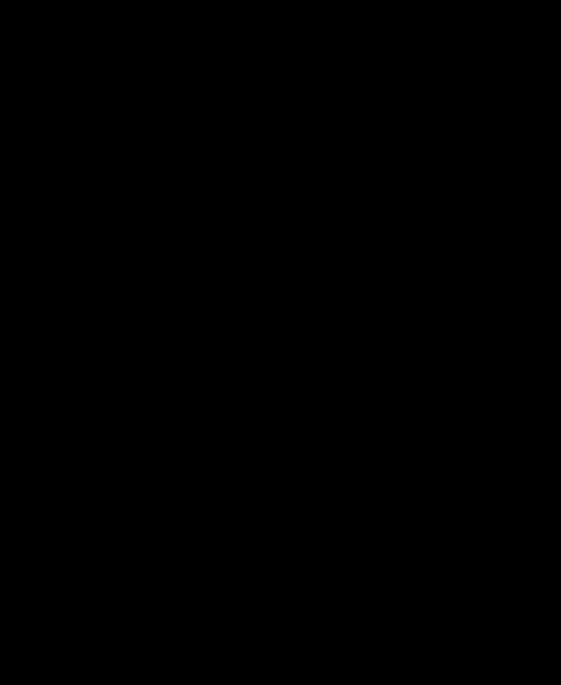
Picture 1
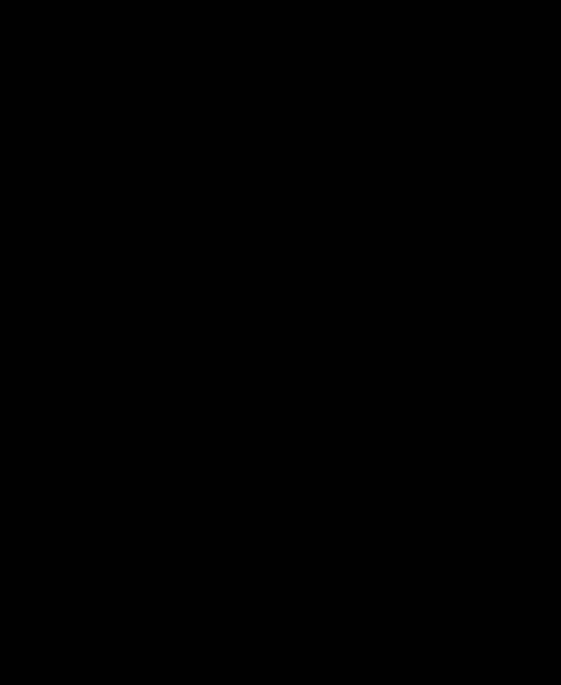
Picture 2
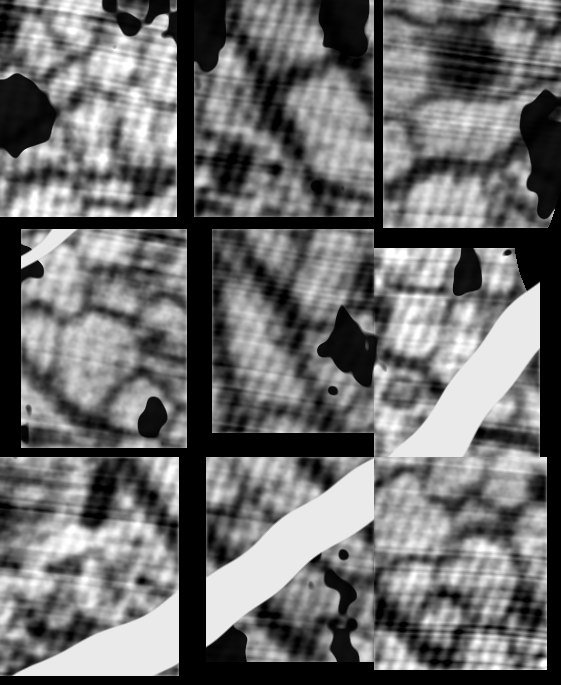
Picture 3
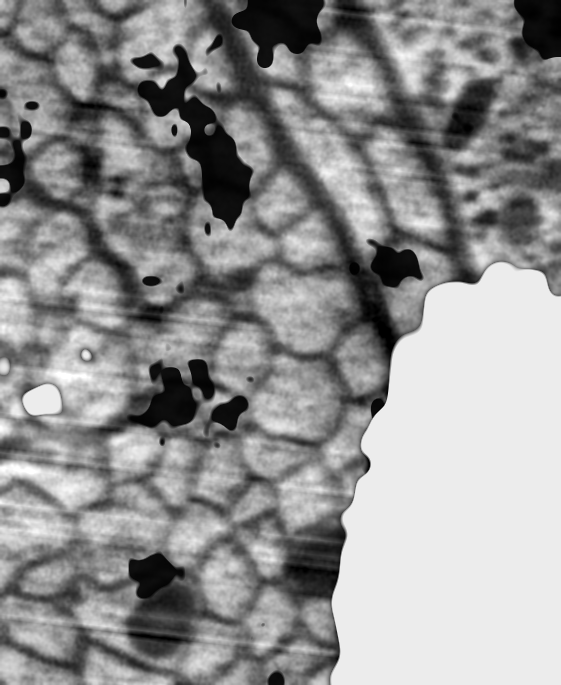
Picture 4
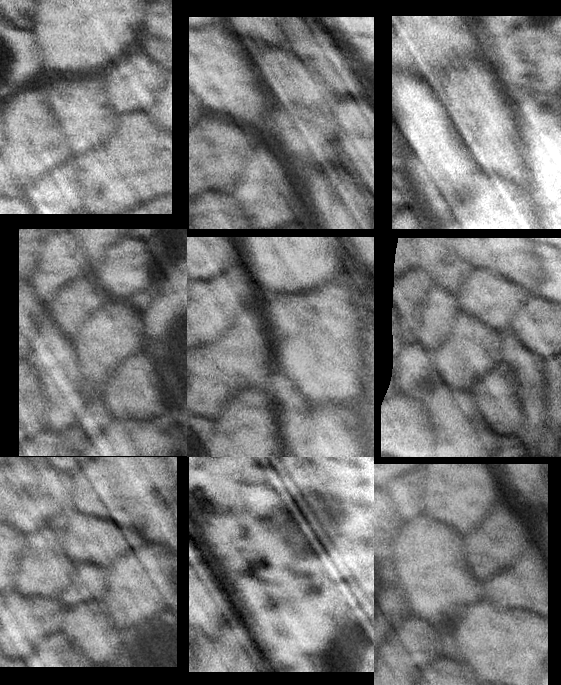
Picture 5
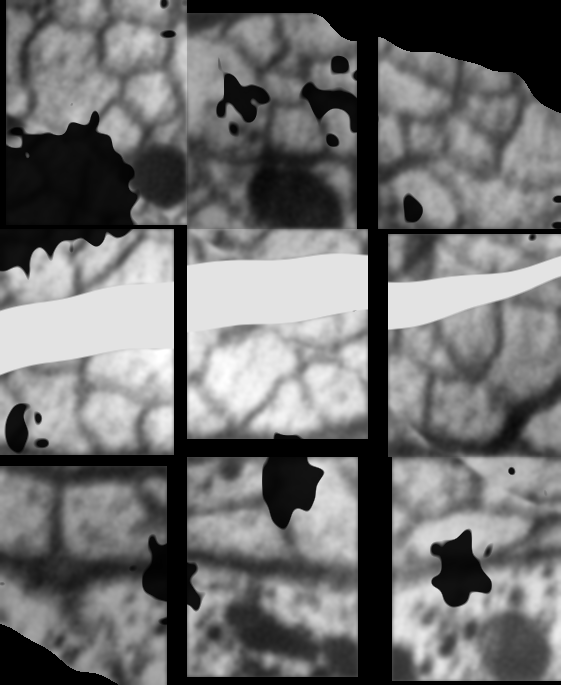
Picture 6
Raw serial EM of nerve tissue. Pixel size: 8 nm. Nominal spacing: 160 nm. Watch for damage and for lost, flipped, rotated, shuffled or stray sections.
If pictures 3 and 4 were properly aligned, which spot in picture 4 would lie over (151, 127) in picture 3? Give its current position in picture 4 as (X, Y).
(171, 467)

